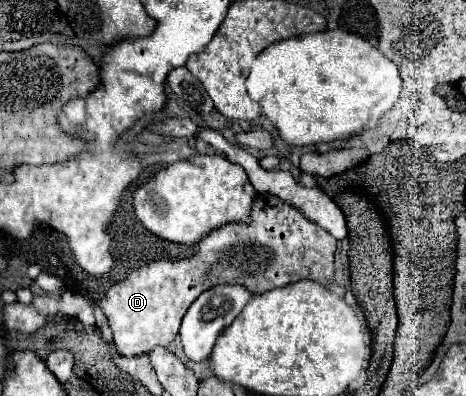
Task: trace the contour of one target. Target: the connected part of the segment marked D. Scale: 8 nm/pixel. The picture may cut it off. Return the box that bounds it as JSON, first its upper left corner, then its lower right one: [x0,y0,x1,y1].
[98,194,336,358]

